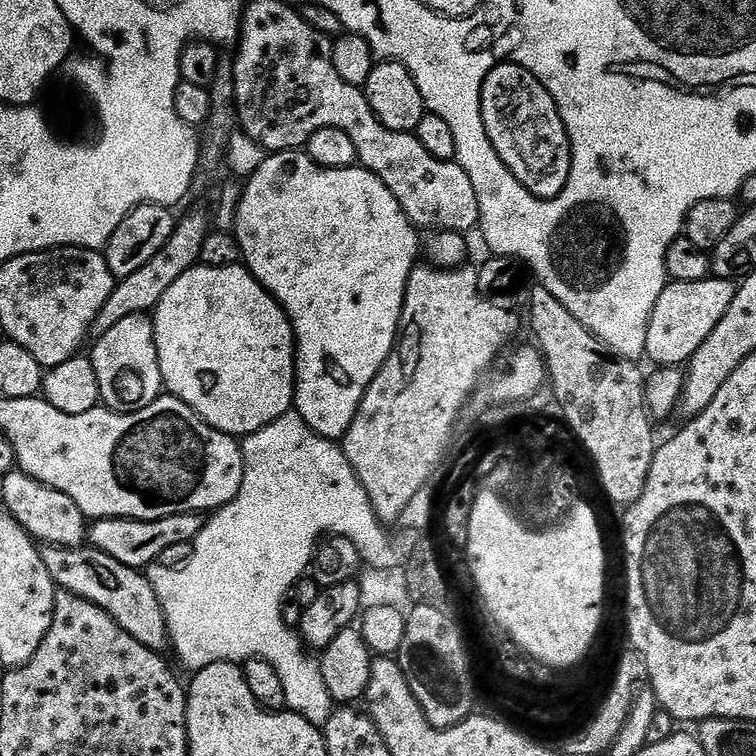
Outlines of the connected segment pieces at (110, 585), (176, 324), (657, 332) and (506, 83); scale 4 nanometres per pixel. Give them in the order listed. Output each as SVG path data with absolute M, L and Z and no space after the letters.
M45 544L40 553L57 589L86 598L86 602L94 602L94 606L106 610L106 614L110 614L130 638L142 642L142 646L158 653L169 647L168 627L158 594L154 594L154 586L141 569L126 566L91 546L55 548L53 544Z
M200 264L186 270L186 274L182 274L182 278L178 278L178 282L174 282L174 286L170 286L170 290L166 290L162 302L158 302L150 319L154 326L158 366L162 370L164 388L171 395L177 396L186 406L190 406L190 410L197 412L214 430L224 432L228 436L243 438L262 430L262 426L270 426L270 422L282 418L282 414L293 411L296 399L296 335L292 324L288 321L288 315L284 313L284 308L252 277L252 273L247 268L240 264L234 266Z
M709 278L698 282L672 280L662 290L662 294L650 314L650 322L646 330L644 356L647 359L652 359L653 365L665 368L687 365L688 359L694 354L694 350L698 350L698 346L702 346L702 342L706 342L706 338L710 338L710 334L714 334L714 326L718 326L718 322L722 322L722 314L726 314L726 310L730 310L730 302L734 302L736 289L737 285L733 281L719 278Z
M502 59L489 64L480 81L482 90L478 98L478 125L483 135L490 138L492 153L498 154L506 170L510 170L510 174L514 174L514 178L518 178L518 182L522 182L522 186L538 199L553 200L558 194L562 194L570 178L572 143L562 122L562 114L546 86L542 86L542 82L538 82L538 78L530 74L530 70L521 68L520 63L513 59Z

